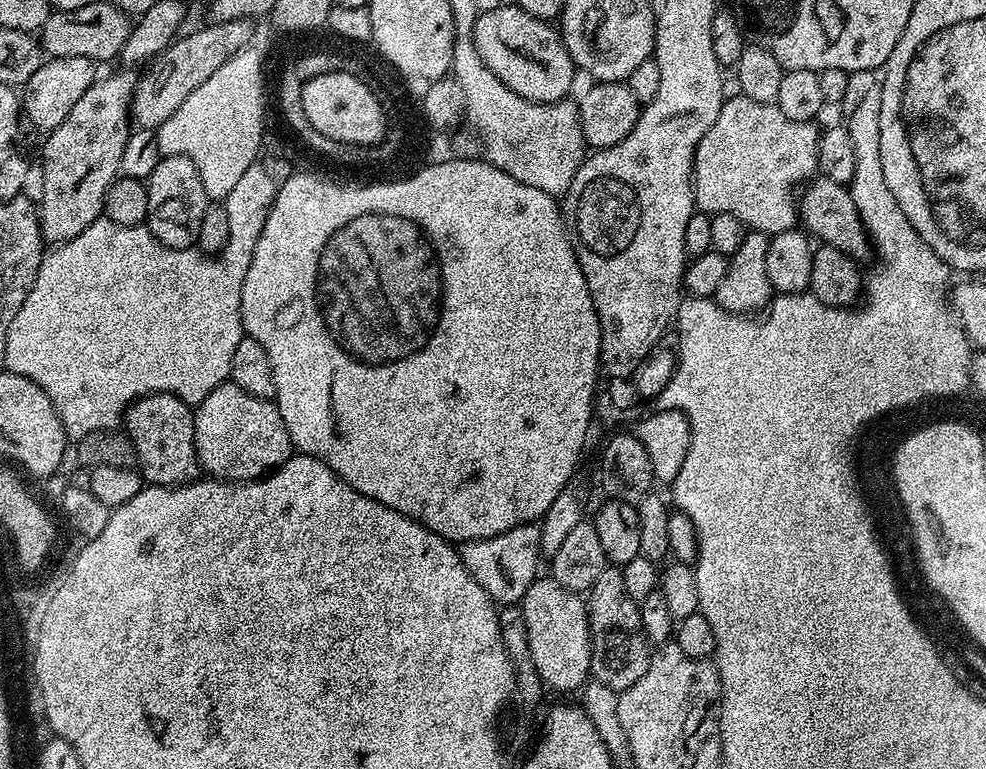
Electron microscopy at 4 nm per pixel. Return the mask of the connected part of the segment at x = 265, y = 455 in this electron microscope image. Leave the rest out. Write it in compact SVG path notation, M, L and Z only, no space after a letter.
M219 384L194 408L194 446L200 467L209 477L251 482L285 464L294 454L282 414L271 400L254 398L236 384Z

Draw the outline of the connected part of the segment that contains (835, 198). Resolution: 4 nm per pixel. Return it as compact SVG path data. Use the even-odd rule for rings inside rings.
M816 174L803 185L802 191L798 196L798 220L801 225L805 224L809 237L820 239L821 245L837 248L857 262L873 255L874 245L858 214L858 206L854 206L852 193L845 185Z

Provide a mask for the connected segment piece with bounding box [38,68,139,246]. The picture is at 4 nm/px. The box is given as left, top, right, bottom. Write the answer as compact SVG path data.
M120 68L120 71L99 77L91 84L77 105L70 110L64 122L52 132L47 133L42 148L42 196L38 199L40 213L40 234L45 243L55 246L72 240L82 234L87 226L101 219L104 211L105 196L109 186L120 172L122 152L131 135L130 101L138 82L139 75L132 68Z

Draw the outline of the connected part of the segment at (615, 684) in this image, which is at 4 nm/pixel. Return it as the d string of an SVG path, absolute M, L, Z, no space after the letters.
M605 566L598 574L594 586L586 593L588 606L588 625L592 639L591 679L610 686L618 694L625 692L642 674L646 674L650 659L650 641L642 630L639 603L626 594L626 581L620 568Z

